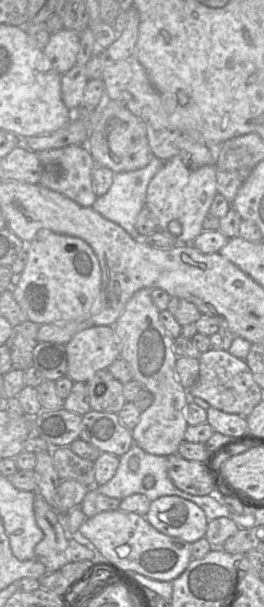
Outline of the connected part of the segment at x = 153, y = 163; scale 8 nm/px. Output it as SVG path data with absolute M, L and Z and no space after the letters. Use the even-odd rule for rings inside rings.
M152 156L143 168L114 173L108 191L96 198L91 206L106 219L121 226L131 237L140 240L136 217L146 204L147 187L163 161Z

